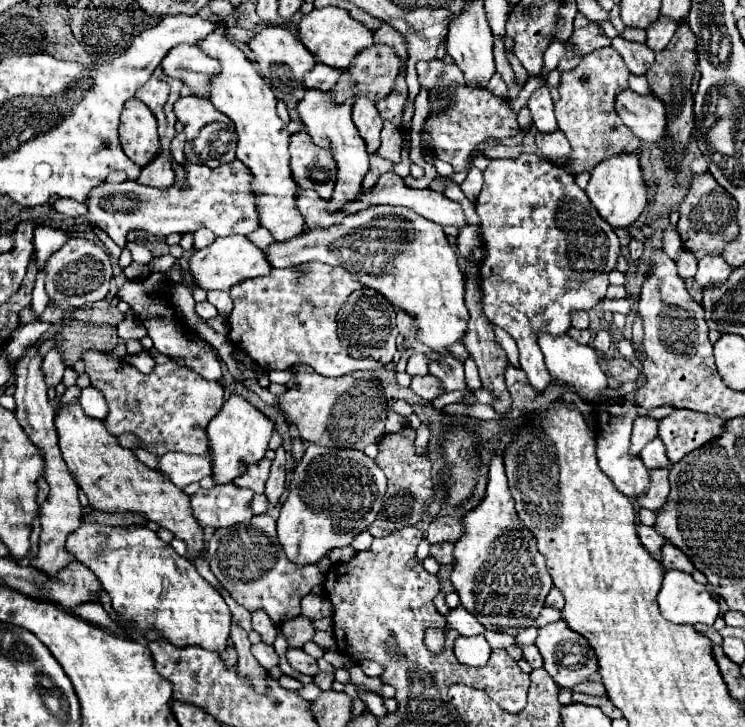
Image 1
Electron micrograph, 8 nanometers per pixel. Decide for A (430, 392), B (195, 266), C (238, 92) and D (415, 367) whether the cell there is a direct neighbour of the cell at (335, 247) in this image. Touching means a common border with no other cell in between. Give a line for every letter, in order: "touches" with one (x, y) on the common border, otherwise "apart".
A: touches (438, 381)
B: touches (267, 258)
C: touches (287, 239)
D: touches (427, 365)

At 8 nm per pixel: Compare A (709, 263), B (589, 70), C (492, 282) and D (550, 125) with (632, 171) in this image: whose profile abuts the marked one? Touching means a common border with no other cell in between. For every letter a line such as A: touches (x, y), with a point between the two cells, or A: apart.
A: apart
B: touches (613, 155)
C: touches (596, 209)
D: apart

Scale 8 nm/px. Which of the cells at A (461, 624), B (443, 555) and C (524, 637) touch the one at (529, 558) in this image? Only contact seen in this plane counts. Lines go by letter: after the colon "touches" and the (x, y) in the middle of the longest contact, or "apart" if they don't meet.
A: touches (473, 615)
B: touches (453, 554)
C: touches (524, 628)

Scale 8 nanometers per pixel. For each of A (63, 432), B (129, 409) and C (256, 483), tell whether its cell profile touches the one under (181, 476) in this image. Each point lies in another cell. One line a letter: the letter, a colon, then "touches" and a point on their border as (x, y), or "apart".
A: touches (169, 479)
B: touches (185, 453)
C: apart

